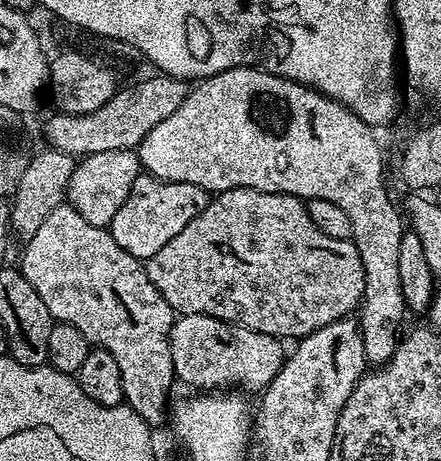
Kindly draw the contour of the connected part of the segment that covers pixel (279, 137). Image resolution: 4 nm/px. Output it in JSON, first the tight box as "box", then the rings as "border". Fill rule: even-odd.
{"box":[138,67,406,365],"border":[[[235,67],[199,80],[189,90],[186,101],[182,101],[166,121],[154,125],[154,129],[146,133],[138,154],[141,168],[155,179],[198,185],[209,193],[245,187],[339,205],[350,217],[351,240],[362,257],[364,295],[358,308],[362,349],[369,364],[383,365],[394,357],[394,349],[402,335],[400,322],[406,316],[398,274],[398,245],[402,245],[406,223],[388,196],[388,187],[384,184],[384,155],[372,131],[375,130],[363,123],[349,107],[343,107],[337,99],[320,91],[303,87],[293,79],[259,71],[256,67]]]}

